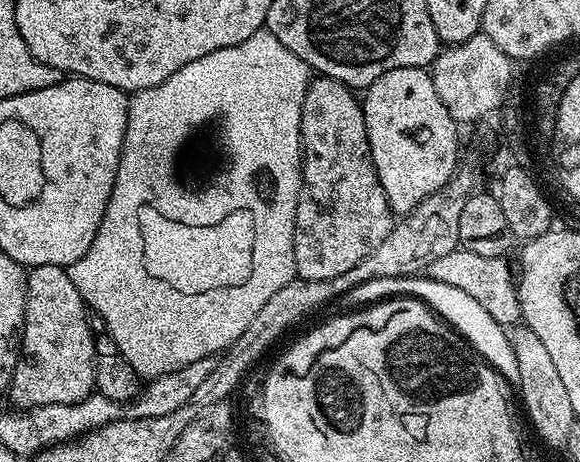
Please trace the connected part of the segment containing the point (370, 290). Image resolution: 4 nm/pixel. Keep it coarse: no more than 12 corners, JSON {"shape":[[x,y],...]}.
{"shape":[[428,275],[373,278],[322,308],[327,318],[397,297],[421,300],[512,387],[507,330],[468,293]]}

